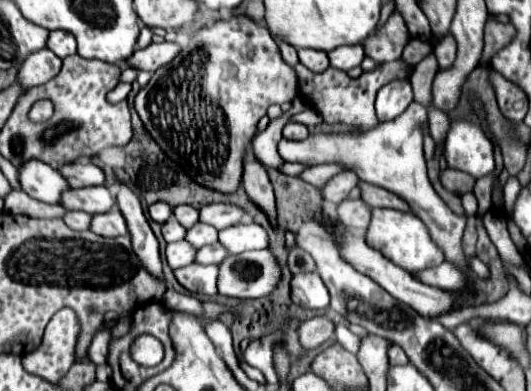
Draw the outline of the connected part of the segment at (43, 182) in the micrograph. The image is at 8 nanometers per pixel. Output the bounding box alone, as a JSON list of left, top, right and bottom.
[18,160,70,204]

